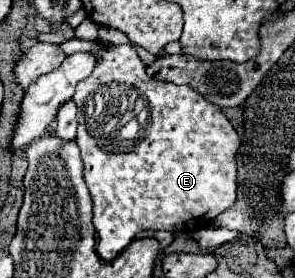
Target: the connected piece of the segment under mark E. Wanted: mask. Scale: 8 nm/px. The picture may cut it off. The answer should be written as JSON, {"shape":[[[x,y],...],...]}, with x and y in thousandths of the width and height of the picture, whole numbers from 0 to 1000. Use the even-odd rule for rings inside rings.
{"shape":[[[410,158],[410,165],[342,165],[342,201],[329,209],[329,237],[308,266],[315,288],[281,288],[261,302],[247,367],[261,374],[261,525],[275,540],[275,568],[288,590],[281,612],[281,640],[288,662],[302,676],[308,719],[315,719],[315,813],[329,827],[336,871],[329,871],[329,914],[349,935],[383,935],[397,928],[397,914],[410,899],[424,899],[437,885],[437,871],[458,856],[464,835],[478,827],[566,827],[566,835],[641,835],[681,813],[715,806],[722,784],[736,784],[756,755],[783,748],[797,734],[797,691],[803,691],[803,590],[797,590],[797,554],[810,532],[810,489],[797,475],[797,460],[783,453],[783,439],[763,424],[763,410],[749,403],[749,388],[736,388],[729,374],[708,374],[681,338],[668,338],[654,317],[641,309],[600,309],[600,302],[573,302],[573,295],[546,295],[546,288],[519,288],[492,266],[492,230],[471,216],[458,173],[444,158]],[[464,432],[464,489],[458,496],[417,496],[417,460],[444,439]]]}

